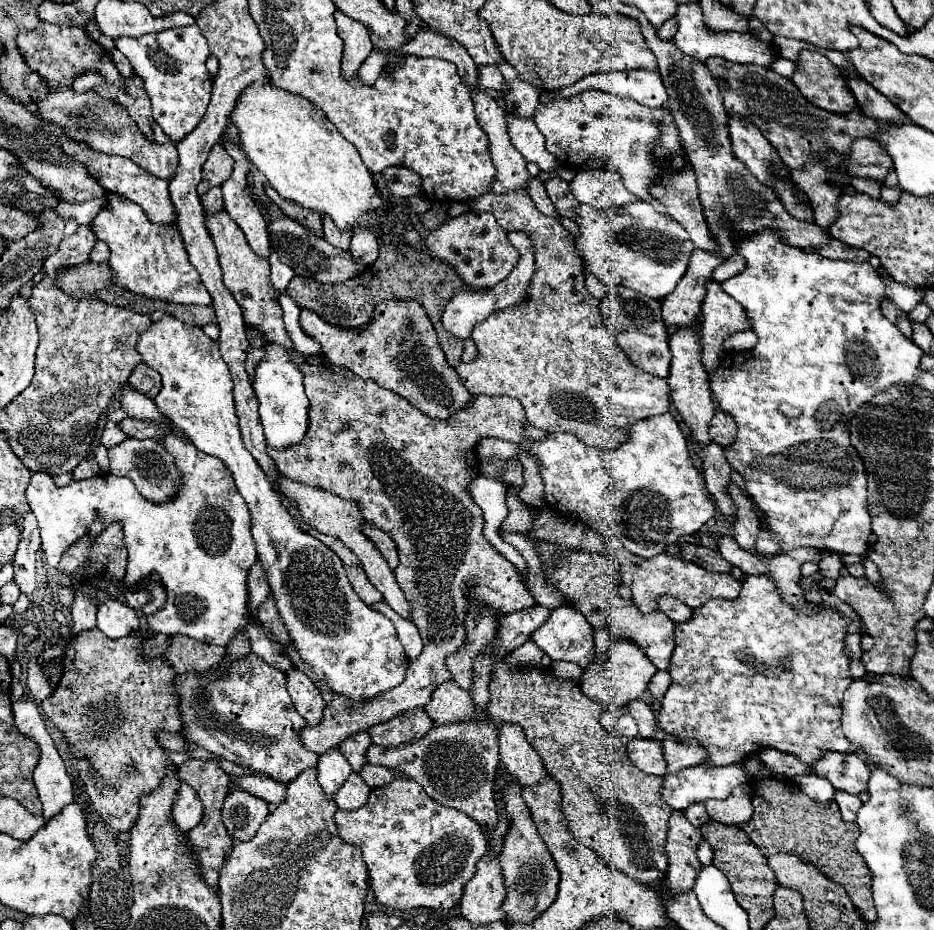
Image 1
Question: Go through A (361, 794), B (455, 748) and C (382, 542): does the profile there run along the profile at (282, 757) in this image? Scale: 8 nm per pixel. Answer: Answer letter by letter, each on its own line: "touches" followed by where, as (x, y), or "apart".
A: apart
B: apart
C: apart

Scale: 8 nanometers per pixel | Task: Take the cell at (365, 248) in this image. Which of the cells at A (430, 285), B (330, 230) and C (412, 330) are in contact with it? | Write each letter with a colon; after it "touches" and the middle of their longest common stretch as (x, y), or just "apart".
A: touches (378, 256)
B: touches (349, 242)
C: apart

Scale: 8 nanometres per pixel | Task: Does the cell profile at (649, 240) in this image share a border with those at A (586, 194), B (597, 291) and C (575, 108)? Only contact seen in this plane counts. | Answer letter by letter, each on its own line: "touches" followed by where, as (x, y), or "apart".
A: touches (608, 207)
B: touches (596, 278)
C: touches (651, 205)

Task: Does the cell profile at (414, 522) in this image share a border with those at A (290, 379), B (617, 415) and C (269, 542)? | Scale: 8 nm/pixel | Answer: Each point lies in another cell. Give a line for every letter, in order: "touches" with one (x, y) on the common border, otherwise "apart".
A: touches (304, 392)
B: touches (507, 396)
C: touches (374, 697)

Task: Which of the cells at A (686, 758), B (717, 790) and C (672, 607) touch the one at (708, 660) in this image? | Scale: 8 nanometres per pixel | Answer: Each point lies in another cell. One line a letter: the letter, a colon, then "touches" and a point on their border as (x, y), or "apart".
A: touches (689, 740)
B: touches (723, 765)
C: touches (687, 620)

